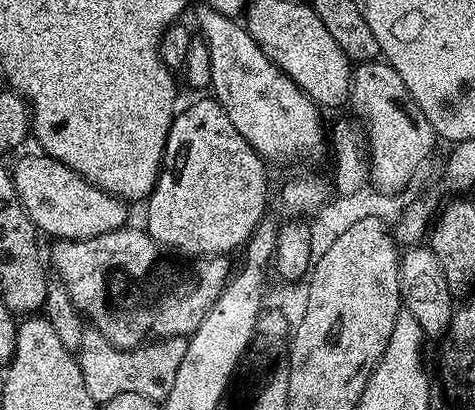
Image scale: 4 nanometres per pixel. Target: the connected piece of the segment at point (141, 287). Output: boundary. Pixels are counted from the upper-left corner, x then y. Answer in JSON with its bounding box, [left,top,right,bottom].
[52,225,231,349]

